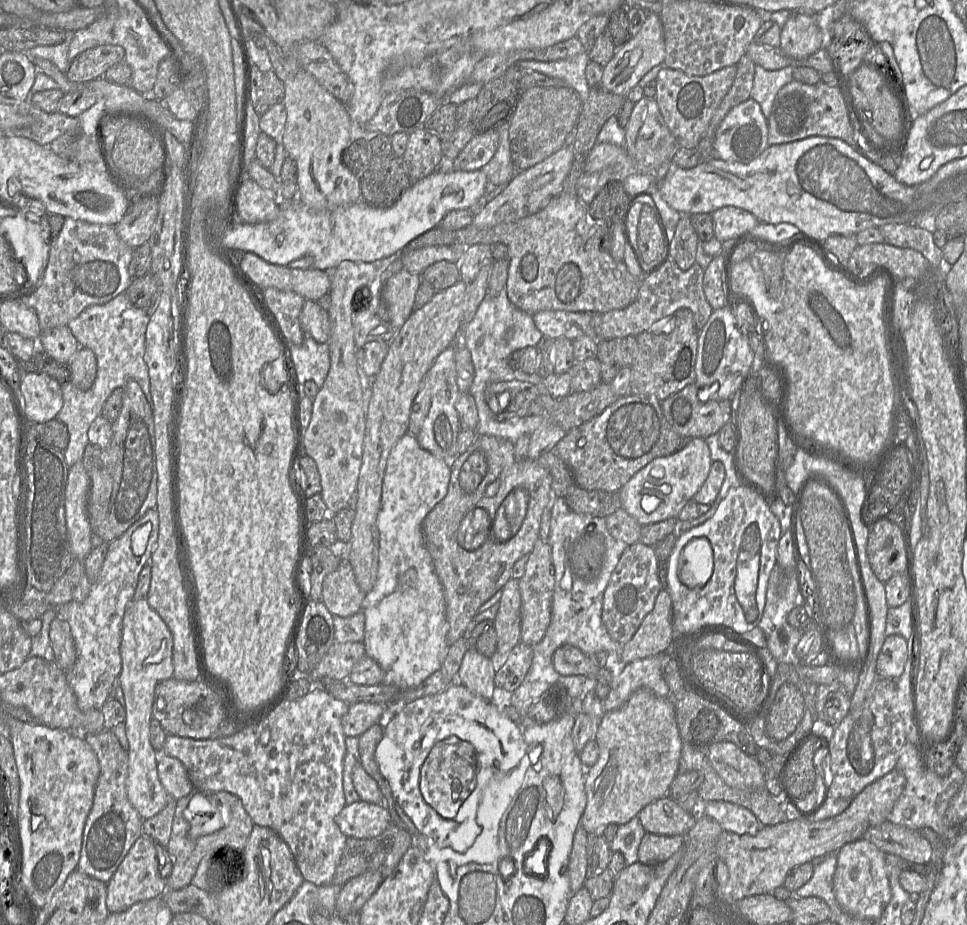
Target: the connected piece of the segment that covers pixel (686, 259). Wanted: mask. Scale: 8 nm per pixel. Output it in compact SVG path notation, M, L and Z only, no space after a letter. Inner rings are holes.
M682 215L677 223L675 234L669 244L670 261L675 262L683 271L696 263L699 237L689 216Z

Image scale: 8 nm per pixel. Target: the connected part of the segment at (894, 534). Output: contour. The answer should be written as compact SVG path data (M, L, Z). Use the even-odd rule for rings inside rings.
M888 518L869 526L867 556L877 578L886 582L896 574L905 574L911 561L905 533Z

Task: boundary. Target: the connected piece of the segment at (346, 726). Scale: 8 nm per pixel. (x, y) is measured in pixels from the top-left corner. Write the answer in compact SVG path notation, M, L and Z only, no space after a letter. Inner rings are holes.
M354 702L349 704L342 720L343 732L346 736L359 737L371 726L383 723L391 716L389 709L382 704Z

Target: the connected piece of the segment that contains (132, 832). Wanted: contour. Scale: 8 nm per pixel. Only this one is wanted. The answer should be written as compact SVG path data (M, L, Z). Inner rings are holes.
M111 729L89 734L85 740L98 758L100 774L95 787L93 805L84 827L76 870L107 883L135 841L143 834L144 819L127 796L129 770L127 750L122 747Z

